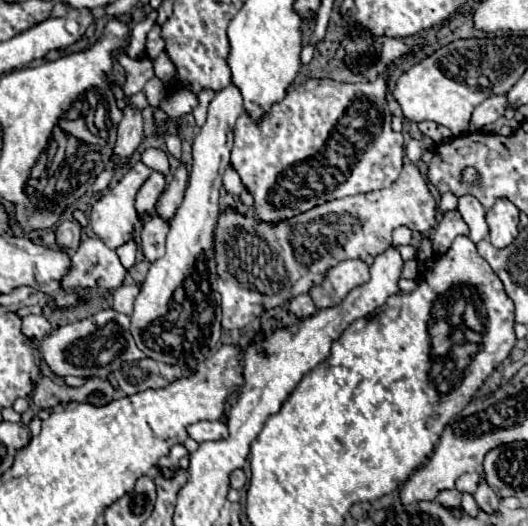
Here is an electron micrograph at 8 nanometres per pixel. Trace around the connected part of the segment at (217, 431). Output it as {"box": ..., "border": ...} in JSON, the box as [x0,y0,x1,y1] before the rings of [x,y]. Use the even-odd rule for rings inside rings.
{"box":[187,422,227,442],"border":[[[195,422],[187,428],[189,436],[197,442],[207,442],[207,440],[223,440],[227,438],[227,426],[223,422]]]}

